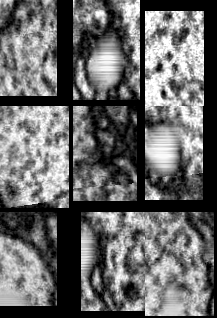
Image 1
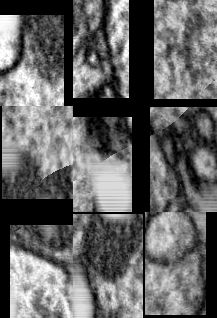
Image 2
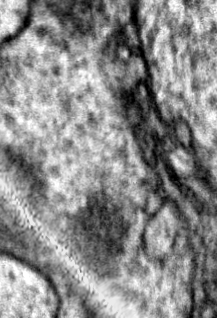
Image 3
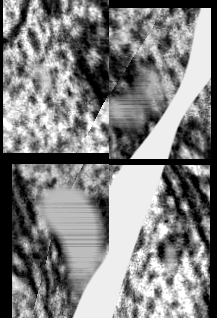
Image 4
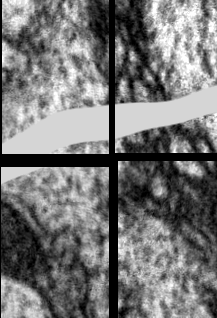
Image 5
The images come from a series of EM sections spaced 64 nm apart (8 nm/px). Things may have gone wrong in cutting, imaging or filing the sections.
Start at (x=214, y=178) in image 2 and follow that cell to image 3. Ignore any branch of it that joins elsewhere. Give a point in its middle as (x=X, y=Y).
(x=180, y=159)

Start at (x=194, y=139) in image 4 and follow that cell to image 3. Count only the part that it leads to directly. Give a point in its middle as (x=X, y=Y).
(x=182, y=133)

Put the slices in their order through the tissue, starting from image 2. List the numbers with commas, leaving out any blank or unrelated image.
2, 3, 4, 1, 5

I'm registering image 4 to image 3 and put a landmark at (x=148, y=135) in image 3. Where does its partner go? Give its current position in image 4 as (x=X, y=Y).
(x=134, y=132)

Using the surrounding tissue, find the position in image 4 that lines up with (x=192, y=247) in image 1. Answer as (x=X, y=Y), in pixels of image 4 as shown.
(x=195, y=257)

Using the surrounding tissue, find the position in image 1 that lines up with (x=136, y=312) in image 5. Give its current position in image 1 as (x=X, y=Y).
(x=141, y=287)

